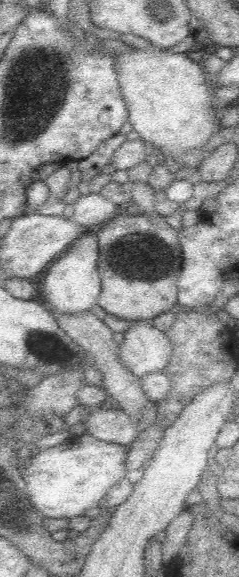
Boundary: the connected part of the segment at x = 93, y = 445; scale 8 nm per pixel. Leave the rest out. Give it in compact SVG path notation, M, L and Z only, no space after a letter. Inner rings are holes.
M87 432L54 447L34 450L31 463L21 471L31 505L43 517L51 519L71 519L99 507L107 492L125 477L128 451L129 446L99 441Z

